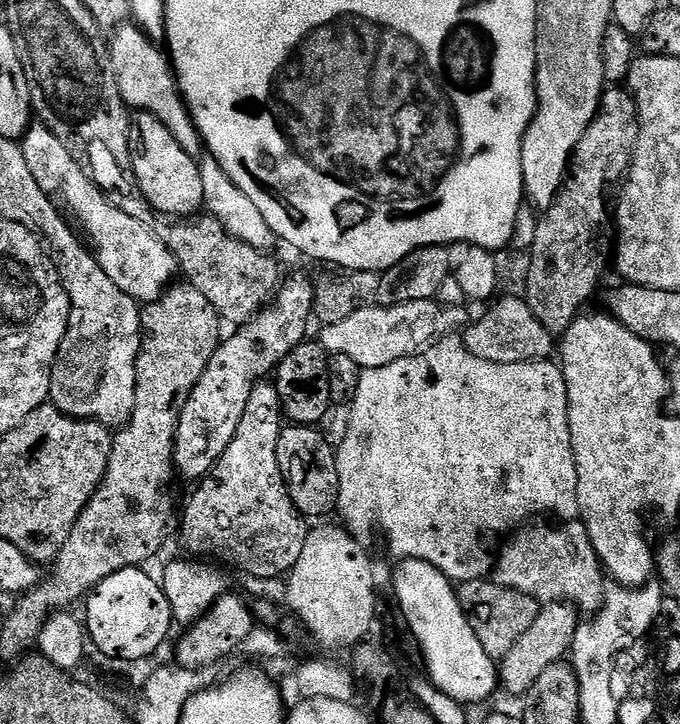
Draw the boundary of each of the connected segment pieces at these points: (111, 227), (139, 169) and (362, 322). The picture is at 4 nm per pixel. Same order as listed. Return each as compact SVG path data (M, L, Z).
M36 122L29 127L22 137L22 147L26 164L30 166L30 174L34 174L38 186L42 186L42 190L49 194L56 194L60 188L61 198L76 215L75 223L82 232L84 227L83 235L102 270L106 270L110 282L114 282L118 290L133 296L137 302L159 299L173 283L172 275L177 275L178 272L176 255L166 247L163 239L157 233L155 236L149 225L138 222L138 218L130 218L130 214L122 214L122 210L115 208L104 193L84 177L78 162L74 162L66 146L62 146L56 135L43 124Z
M136 112L132 116L130 130L132 169L136 185L142 190L153 213L160 212L167 218L191 218L204 208L202 174L197 157L186 154L178 146L178 138L158 118L148 112Z
M439 299L371 307L361 306L354 314L350 314L350 318L323 325L319 329L318 343L325 353L346 354L346 358L354 358L361 370L390 366L390 362L398 362L407 356L418 356L437 340L459 333L470 320L464 306L445 304Z

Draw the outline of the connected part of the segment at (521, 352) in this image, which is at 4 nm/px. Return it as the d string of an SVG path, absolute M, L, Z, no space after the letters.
M516 296L500 298L477 324L467 325L462 336L466 350L495 364L533 364L536 360L549 359L554 352L554 337L545 330L542 322L538 322L538 318L534 318L534 310L530 310L527 299L520 297L519 300Z

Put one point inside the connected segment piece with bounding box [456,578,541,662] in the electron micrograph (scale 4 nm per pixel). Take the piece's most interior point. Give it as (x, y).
(499, 616)

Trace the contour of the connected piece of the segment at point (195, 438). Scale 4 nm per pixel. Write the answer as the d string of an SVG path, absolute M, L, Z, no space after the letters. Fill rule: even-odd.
M292 276L283 281L267 304L248 321L239 325L232 337L216 345L216 352L210 358L206 370L198 378L186 406L180 412L178 426L176 427L176 444L172 448L172 459L177 473L180 472L191 482L199 482L212 471L212 467L220 461L226 446L238 434L238 422L242 422L242 414L246 414L246 402L250 400L252 389L257 382L263 381L264 376L273 371L294 346L305 343L304 331L308 328L308 320L312 315L312 285L311 279L304 276Z

